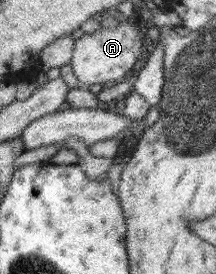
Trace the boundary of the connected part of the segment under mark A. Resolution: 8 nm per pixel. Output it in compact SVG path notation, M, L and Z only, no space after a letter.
M129 18L120 22L116 28L102 27L94 33L85 33L81 38L76 39L70 66L85 88L108 81L118 83L124 81L128 72L132 70L138 57L141 56L141 47L146 42L144 29L141 28L138 19Z

